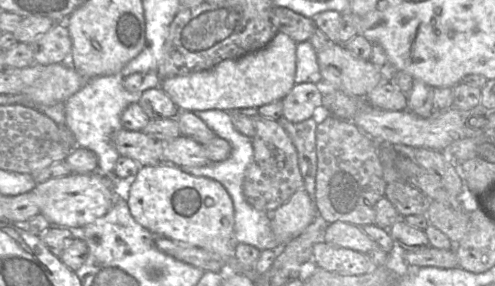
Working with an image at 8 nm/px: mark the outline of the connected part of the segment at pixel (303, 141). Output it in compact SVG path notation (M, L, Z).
M284 117L277 120L290 136L298 153L300 172L304 180L304 189L315 202L315 188L317 176L317 123L309 118L300 123L292 123Z

